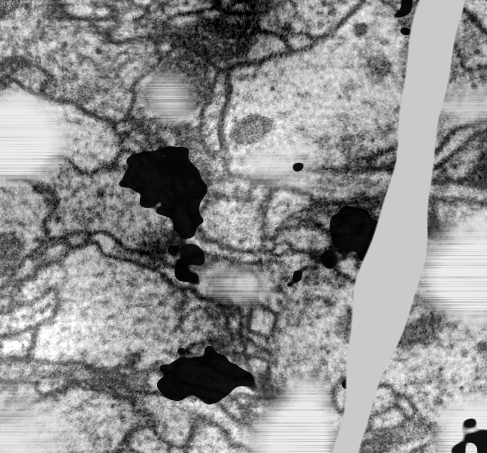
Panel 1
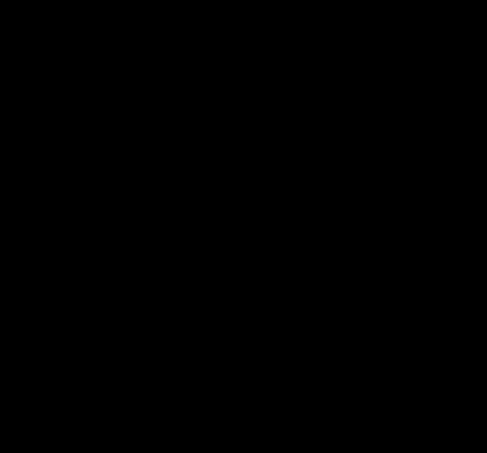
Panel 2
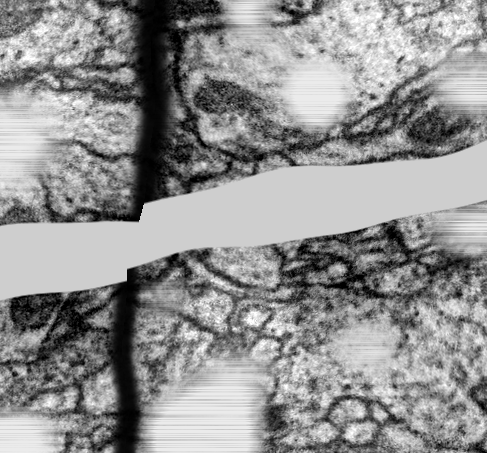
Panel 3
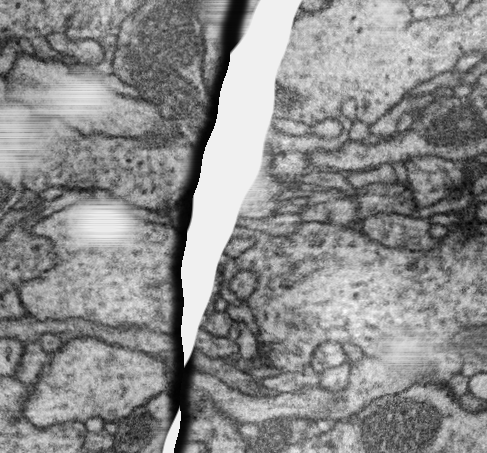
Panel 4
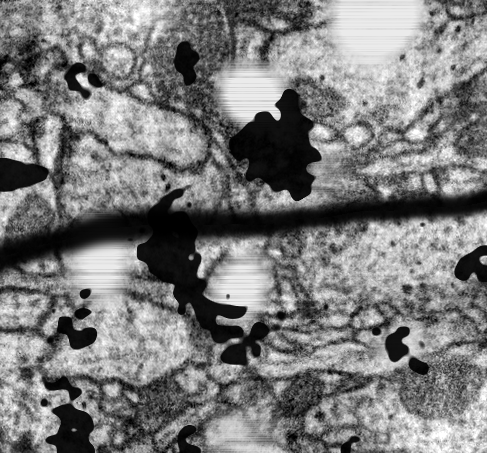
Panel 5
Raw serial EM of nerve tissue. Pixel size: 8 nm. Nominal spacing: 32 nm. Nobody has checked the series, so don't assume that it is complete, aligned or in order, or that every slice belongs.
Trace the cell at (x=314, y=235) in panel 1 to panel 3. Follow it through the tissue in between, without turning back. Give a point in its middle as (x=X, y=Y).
(x=337, y=273)

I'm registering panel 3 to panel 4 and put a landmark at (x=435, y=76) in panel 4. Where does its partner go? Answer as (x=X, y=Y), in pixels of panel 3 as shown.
(x=424, y=73)

